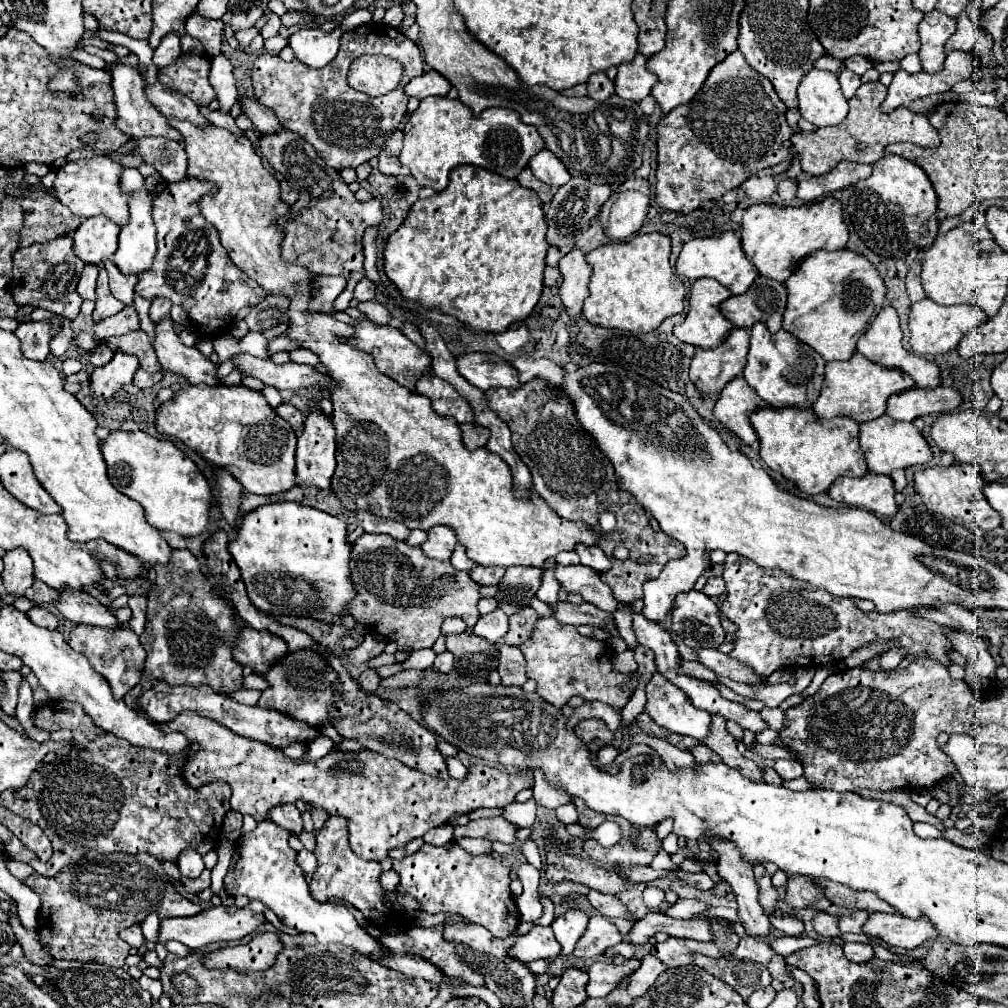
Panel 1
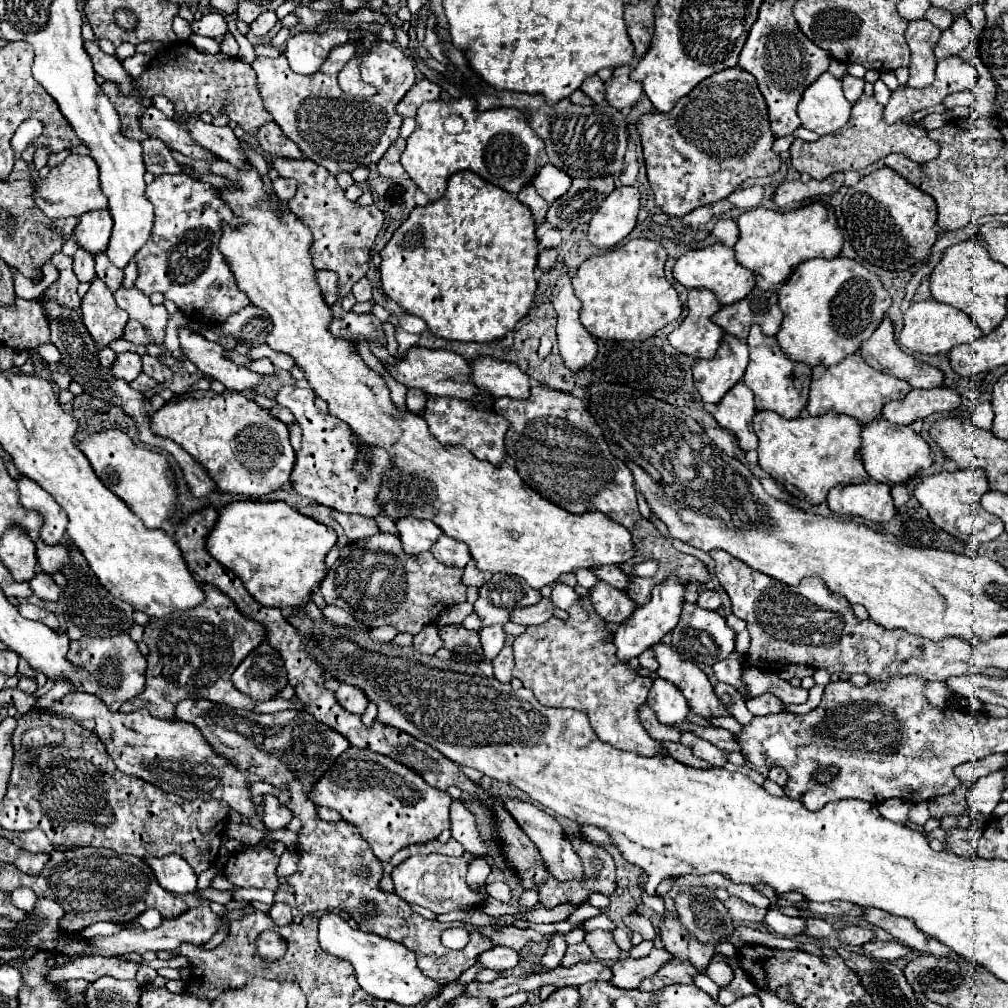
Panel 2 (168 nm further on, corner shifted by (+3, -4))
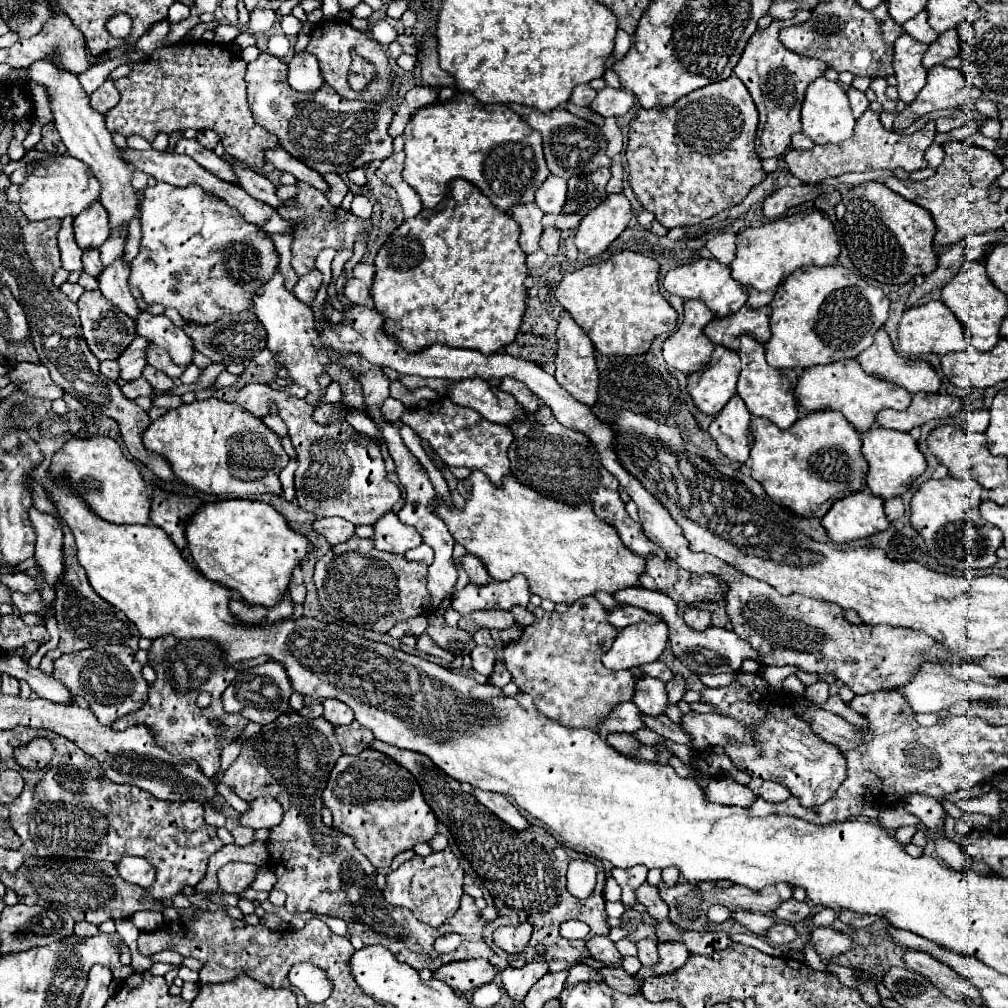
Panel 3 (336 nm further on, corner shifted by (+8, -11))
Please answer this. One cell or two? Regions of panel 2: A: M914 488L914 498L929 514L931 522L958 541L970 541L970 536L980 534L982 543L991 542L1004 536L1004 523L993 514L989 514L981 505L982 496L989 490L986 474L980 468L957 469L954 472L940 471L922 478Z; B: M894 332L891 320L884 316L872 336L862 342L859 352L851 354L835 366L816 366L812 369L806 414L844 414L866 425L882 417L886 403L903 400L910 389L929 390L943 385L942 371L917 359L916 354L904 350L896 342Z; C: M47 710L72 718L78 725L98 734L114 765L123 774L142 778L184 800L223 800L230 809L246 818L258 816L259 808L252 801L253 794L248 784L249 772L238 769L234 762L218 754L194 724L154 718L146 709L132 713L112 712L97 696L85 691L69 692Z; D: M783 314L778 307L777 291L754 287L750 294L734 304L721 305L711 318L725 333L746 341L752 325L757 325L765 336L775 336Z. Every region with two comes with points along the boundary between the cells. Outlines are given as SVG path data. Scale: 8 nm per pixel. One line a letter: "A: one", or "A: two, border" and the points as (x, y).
A: one
B: two, border (859, 352), (859, 355), (869, 365), (884, 373), (903, 379), (911, 388)
C: one
D: one

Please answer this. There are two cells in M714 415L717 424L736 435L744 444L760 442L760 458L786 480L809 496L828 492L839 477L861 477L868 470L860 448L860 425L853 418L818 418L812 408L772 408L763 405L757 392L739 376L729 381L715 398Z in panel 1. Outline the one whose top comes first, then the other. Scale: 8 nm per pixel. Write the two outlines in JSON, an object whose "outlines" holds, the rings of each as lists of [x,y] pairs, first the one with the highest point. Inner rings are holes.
{"outlines":[[[[739,376],[729,381],[718,398],[715,398],[714,415],[717,424],[736,435],[744,444],[751,445],[758,439],[751,424],[751,413],[763,406],[757,392]]],[[[760,406],[751,413],[751,424],[760,442],[760,458],[809,496],[828,492],[839,477],[861,477],[868,470],[860,448],[860,425],[853,418],[818,418],[812,408]]]]}

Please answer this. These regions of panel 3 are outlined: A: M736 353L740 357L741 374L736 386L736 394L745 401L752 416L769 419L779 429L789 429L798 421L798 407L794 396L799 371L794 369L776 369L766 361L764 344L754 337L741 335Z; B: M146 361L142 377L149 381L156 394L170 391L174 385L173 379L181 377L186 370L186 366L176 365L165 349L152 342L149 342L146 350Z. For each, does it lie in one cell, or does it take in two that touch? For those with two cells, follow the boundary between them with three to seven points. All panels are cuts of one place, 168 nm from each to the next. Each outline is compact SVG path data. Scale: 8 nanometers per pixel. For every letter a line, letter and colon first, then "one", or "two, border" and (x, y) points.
A: one
B: two, border (147, 364), (158, 368), (172, 379)

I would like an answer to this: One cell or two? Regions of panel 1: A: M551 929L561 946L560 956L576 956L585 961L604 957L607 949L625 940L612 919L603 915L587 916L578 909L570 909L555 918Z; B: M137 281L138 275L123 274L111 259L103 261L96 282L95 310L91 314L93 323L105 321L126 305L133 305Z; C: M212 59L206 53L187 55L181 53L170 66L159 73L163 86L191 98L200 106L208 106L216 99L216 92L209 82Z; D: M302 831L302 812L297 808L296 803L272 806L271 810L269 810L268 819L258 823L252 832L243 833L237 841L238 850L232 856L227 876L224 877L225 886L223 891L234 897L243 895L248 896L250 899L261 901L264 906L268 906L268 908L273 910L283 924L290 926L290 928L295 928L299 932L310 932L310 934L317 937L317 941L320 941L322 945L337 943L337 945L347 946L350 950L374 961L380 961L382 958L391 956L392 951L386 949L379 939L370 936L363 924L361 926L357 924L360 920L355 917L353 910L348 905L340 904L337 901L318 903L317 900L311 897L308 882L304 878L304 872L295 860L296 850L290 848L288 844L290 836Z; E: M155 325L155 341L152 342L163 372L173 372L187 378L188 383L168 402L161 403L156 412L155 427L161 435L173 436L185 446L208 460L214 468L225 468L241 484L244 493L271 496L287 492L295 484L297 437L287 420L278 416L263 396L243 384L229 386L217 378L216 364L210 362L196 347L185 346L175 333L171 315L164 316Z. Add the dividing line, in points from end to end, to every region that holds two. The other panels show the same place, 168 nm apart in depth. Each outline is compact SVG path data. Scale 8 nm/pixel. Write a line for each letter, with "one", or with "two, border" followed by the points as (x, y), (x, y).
A: two, border (589, 918), (584, 931), (574, 945), (573, 954)
B: two, border (101, 266), (106, 272), (109, 290), (125, 305)
C: one
D: two, border (268, 819), (270, 818), (292, 834)
E: two, border (187, 383), (198, 384), (201, 382), (209, 385), (221, 383)

